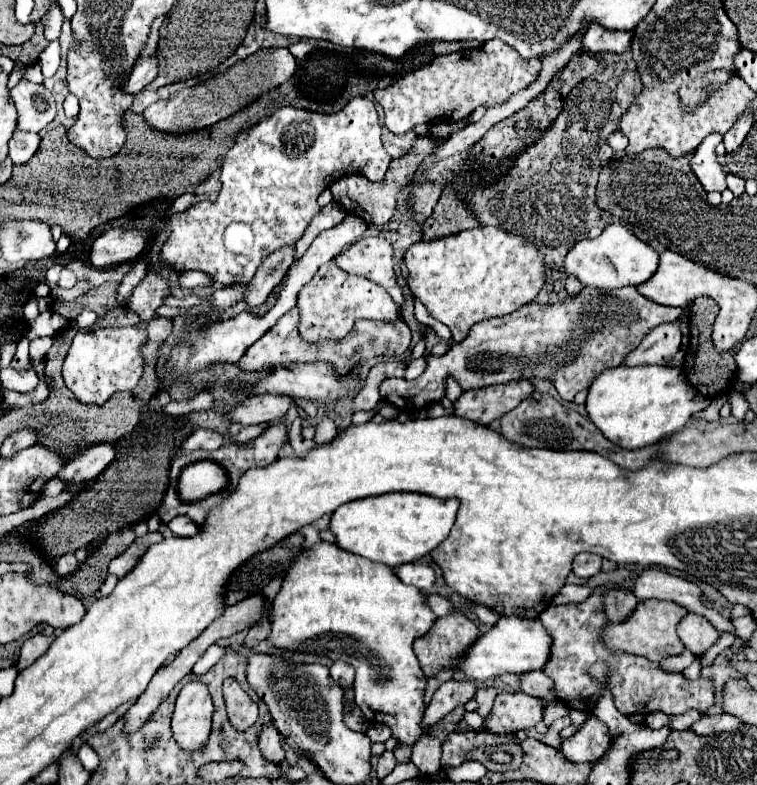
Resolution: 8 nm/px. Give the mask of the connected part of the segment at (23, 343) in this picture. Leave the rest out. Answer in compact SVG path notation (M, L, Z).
M23 337L17 343L17 349L10 366L15 369L28 369L28 367L33 367L32 362L29 358L29 343L30 340Z

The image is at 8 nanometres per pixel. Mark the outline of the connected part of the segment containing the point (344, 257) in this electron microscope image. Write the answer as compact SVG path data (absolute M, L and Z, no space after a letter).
M370 237L360 239L348 249L340 251L334 257L334 263L344 269L346 273L364 275L370 281L384 285L384 289L390 293L394 303L402 309L404 305L404 293L402 287L396 283L394 275L394 247L390 241L382 237Z

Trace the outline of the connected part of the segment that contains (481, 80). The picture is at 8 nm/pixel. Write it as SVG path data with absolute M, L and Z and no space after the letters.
M498 39L462 53L436 57L430 65L406 75L386 89L374 91L376 101L386 111L386 127L392 133L408 133L420 123L454 123L470 117L478 105L500 105L512 93L528 87L540 73L540 59L522 59L512 47Z

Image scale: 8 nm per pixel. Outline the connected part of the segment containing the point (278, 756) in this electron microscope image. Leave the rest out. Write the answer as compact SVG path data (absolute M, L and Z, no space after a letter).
M266 725L262 729L262 733L260 733L260 751L268 761L276 763L278 767L284 765L286 753L284 753L284 749L280 745L280 733L276 731L274 725Z

